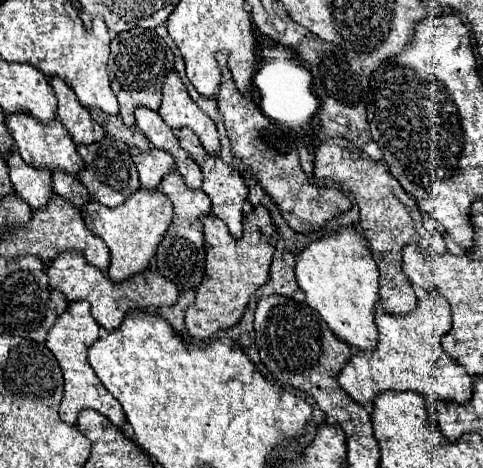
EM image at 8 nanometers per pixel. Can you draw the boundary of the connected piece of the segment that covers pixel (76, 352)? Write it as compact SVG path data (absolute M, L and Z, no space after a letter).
M80 300L80 302L68 304L66 312L62 312L62 316L58 316L58 320L54 322L54 326L50 328L50 332L46 336L46 346L54 352L58 364L62 368L62 376L64 376L64 396L62 396L58 414L66 424L74 424L80 410L94 408L100 414L104 414L106 418L110 418L110 422L114 426L122 428L122 422L126 416L124 416L120 402L100 384L98 376L94 374L92 366L86 360L88 346L92 346L98 340L98 330L100 330L100 326L90 314L90 304L86 300Z

